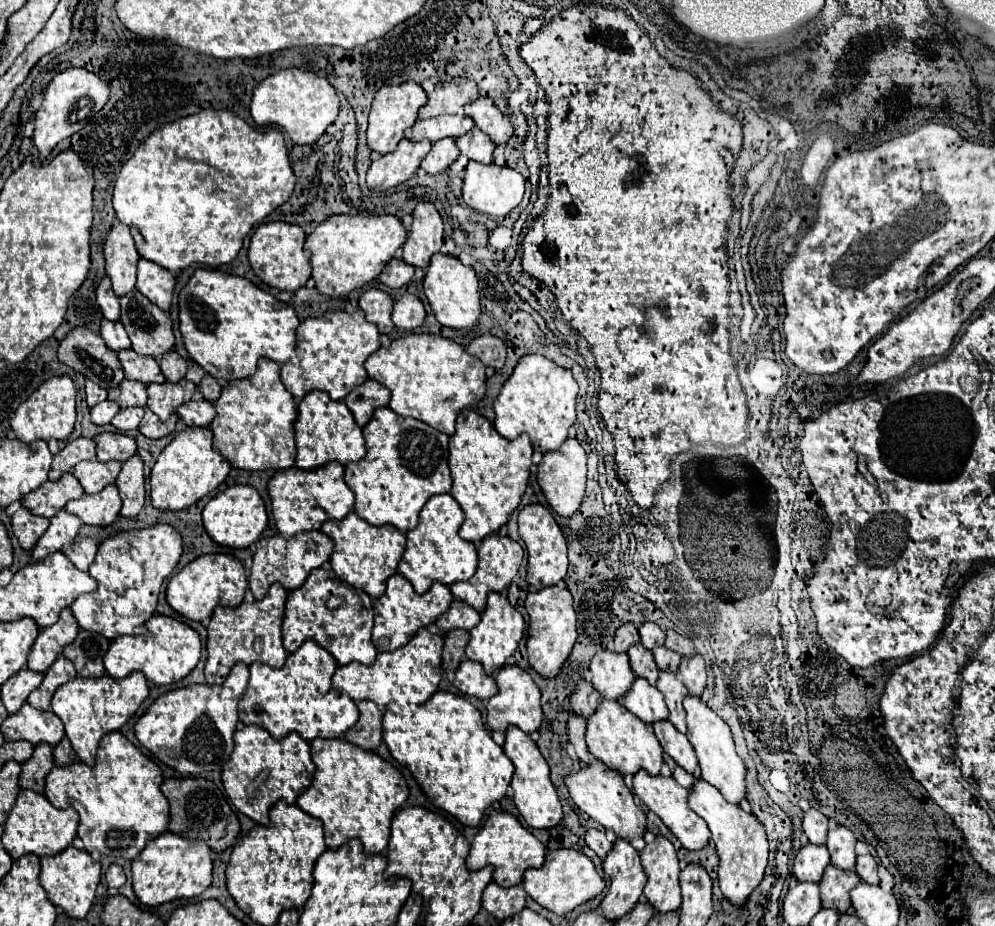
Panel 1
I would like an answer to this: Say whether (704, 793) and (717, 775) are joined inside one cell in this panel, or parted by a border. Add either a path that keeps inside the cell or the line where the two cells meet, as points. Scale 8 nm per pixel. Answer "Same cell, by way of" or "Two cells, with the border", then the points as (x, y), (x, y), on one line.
Two cells, with the border (698, 773), (703, 777), (703, 780), (718, 788), (718, 791), (729, 802), (739, 805)

